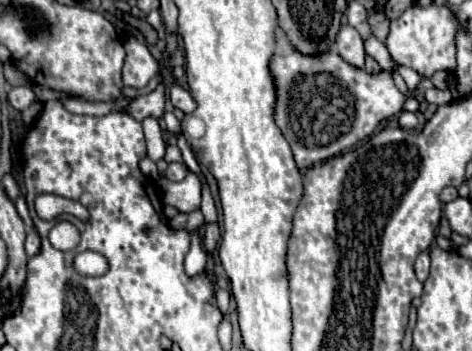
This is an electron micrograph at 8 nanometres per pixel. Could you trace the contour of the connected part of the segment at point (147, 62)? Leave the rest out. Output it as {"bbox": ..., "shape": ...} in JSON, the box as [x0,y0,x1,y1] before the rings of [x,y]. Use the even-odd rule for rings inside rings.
{"bbox":[122,37,160,89],"shape":[[[130,37],[124,43],[124,49],[126,49],[126,59],[122,67],[122,83],[134,89],[146,87],[148,81],[156,77],[160,69],[158,61],[152,57],[148,47],[144,43],[138,43],[134,37]]]}

